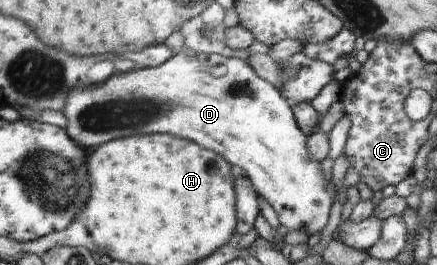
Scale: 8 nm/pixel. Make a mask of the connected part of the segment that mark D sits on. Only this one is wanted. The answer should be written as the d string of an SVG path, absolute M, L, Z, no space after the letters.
M184 47L157 67L113 75L104 84L72 90L62 112L69 123L65 129L79 145L85 145L85 149L97 147L109 139L149 133L171 133L197 142L220 154L233 167L241 167L256 193L273 207L280 225L288 231L303 229L310 237L327 225L333 201L319 163L307 153L307 137L297 129L295 111L279 89L241 58L202 54Z

